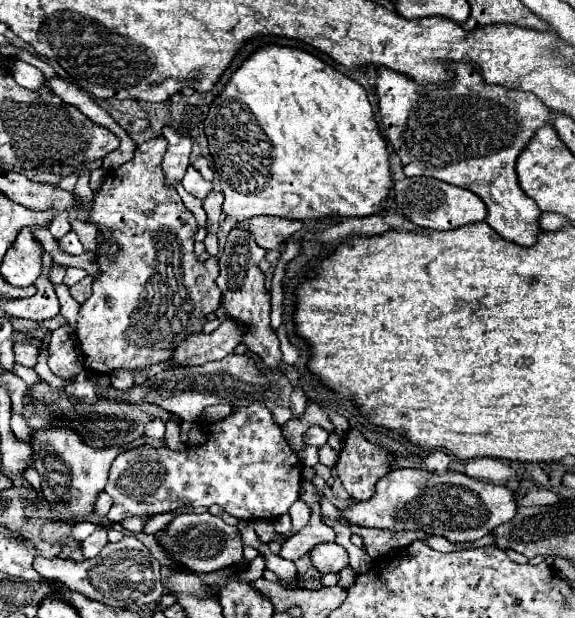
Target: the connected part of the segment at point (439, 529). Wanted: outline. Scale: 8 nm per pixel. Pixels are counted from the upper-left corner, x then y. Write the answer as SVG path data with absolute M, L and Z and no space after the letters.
M397 468L385 474L377 484L375 484L375 494L369 500L355 502L347 508L339 508L341 518L349 524L363 526L363 528L379 528L379 530L389 530L389 532L401 532L401 530L423 530L431 536L443 536L449 542L471 542L483 538L487 532L497 528L501 522L509 522L517 514L517 502L515 494L499 484L483 482L469 478L459 472L447 472L445 476L437 476L431 472L423 470L413 470L413 468Z

